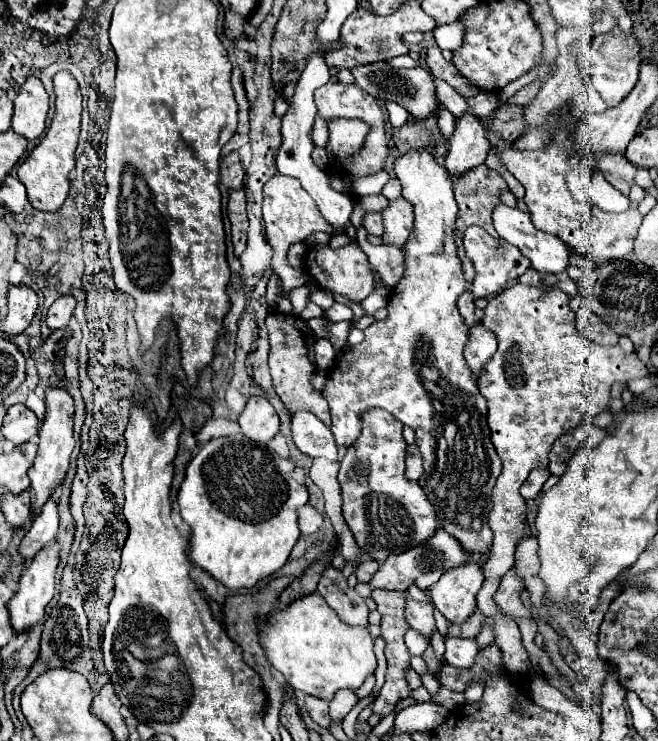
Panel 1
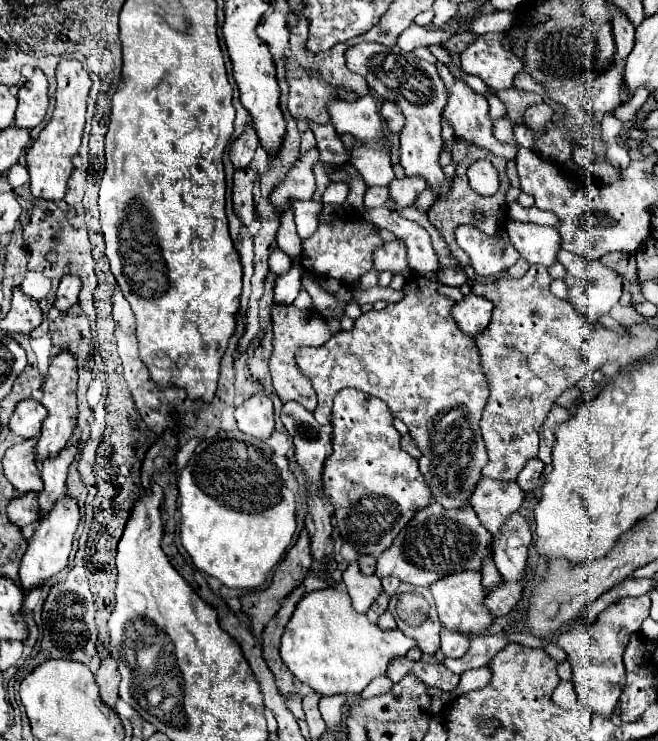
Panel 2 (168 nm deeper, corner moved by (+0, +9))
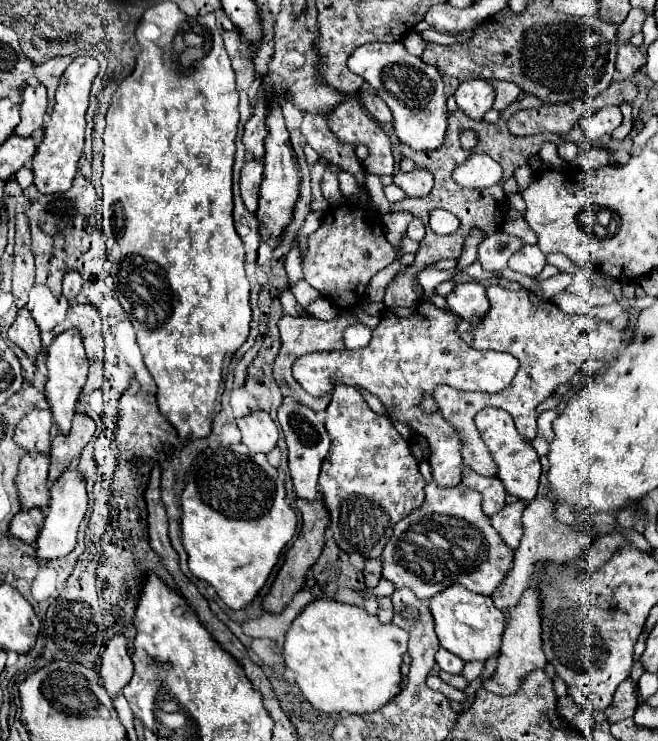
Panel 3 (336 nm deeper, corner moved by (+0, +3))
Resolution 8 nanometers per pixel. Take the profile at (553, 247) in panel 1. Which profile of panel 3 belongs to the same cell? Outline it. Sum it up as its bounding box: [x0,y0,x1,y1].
[508,246,546,278]

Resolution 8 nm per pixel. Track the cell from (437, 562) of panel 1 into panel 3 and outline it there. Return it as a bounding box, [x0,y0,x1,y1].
[382,482,514,598]

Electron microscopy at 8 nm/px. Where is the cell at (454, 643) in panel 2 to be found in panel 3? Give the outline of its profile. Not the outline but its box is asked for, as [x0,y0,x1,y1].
[436,648,464,674]

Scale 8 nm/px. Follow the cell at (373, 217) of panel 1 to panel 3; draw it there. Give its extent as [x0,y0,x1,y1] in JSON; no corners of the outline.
[408,218,424,242]

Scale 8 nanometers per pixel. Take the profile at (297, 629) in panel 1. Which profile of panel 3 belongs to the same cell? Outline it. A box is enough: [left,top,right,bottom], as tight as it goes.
[284,600,408,714]

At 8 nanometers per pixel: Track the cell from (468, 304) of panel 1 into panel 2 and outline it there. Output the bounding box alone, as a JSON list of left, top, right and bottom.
[440,268,468,288]

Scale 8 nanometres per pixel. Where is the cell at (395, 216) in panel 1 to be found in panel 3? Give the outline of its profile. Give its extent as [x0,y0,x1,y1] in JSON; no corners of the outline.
[394,168,434,198]

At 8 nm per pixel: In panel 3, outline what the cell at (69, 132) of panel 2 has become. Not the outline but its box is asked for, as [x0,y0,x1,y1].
[32,56,100,192]

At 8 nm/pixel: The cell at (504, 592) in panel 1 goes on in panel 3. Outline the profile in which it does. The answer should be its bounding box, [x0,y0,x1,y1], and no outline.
[492,500,524,550]

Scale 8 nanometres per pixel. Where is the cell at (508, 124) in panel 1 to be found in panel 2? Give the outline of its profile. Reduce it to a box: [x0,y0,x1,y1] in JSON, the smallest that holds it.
[524,102,554,132]

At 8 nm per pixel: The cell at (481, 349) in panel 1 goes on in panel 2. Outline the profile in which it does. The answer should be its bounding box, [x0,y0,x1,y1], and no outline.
[452,294,492,338]

